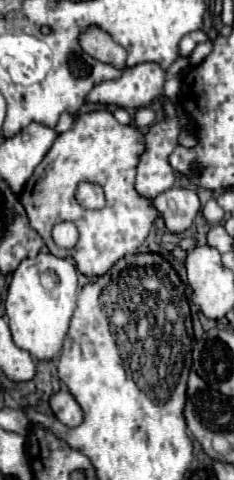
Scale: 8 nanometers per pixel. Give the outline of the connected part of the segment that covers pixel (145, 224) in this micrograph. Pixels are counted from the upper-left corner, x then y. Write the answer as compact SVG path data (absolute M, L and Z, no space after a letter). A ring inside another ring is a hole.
M88 112L78 118L72 130L62 132L54 140L44 160L24 184L24 192L20 192L30 224L38 230L38 234L42 234L50 252L62 258L72 258L76 268L90 278L104 274L114 262L118 262L118 258L134 254L146 240L154 220L160 216L154 202L140 196L134 188L136 166L142 152L144 132L140 128L116 122L112 112ZM80 182L92 182L104 188L106 206L102 210L86 210L76 202L74 194ZM64 220L74 222L80 232L78 244L72 250L56 246L50 238L52 228Z

